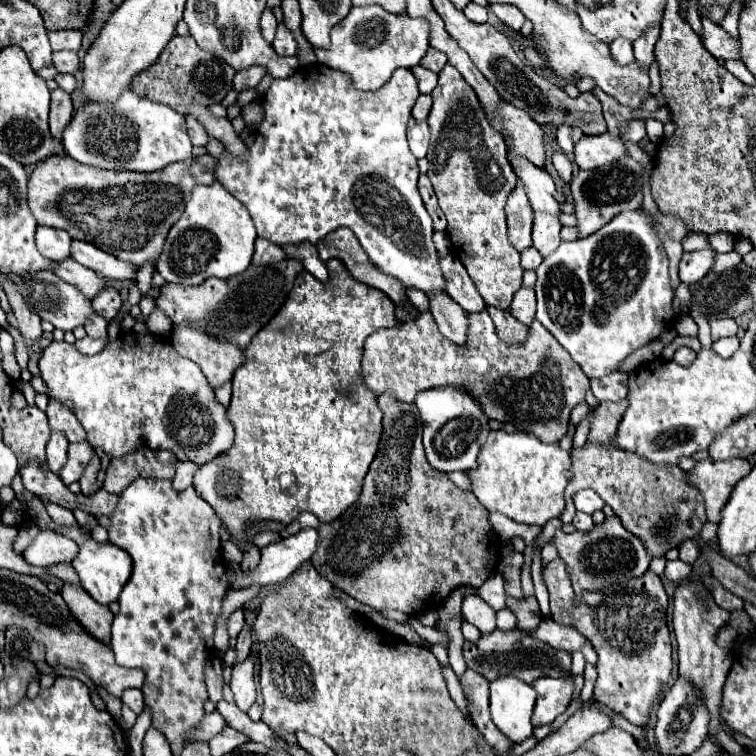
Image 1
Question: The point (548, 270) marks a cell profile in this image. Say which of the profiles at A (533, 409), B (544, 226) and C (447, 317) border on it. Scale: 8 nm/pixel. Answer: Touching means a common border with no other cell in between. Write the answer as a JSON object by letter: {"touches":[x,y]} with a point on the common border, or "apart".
{"A":{"touches":[563,348]},"B":{"touches":[553,251]},"C":"apart"}

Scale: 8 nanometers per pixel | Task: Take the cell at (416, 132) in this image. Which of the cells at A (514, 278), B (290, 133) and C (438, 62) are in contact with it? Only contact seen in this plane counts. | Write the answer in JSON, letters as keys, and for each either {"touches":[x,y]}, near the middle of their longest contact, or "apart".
{"A":{"touches":[429,139]},"B":{"touches":[408,142]},"C":"apart"}

